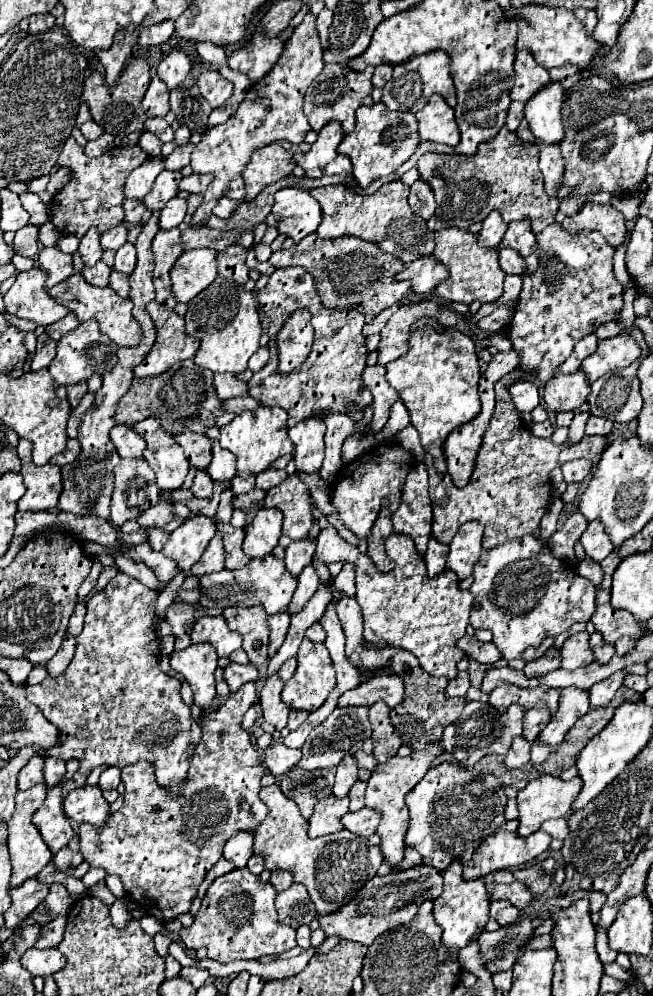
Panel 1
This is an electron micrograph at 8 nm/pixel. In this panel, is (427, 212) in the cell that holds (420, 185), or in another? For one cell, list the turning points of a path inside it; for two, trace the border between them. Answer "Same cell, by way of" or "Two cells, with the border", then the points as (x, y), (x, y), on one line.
Same cell, by way of (430, 199)

